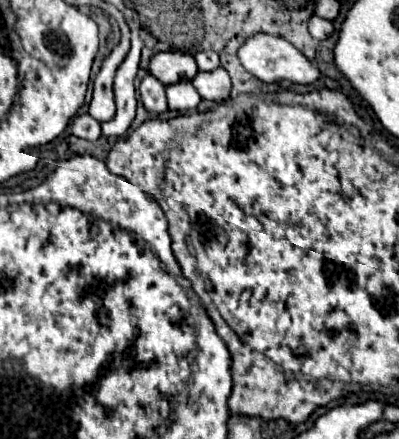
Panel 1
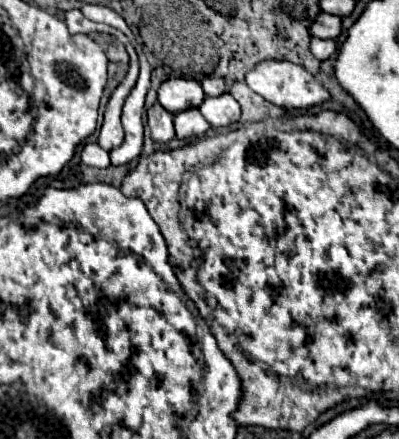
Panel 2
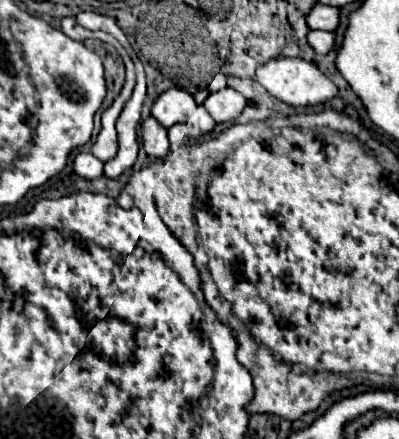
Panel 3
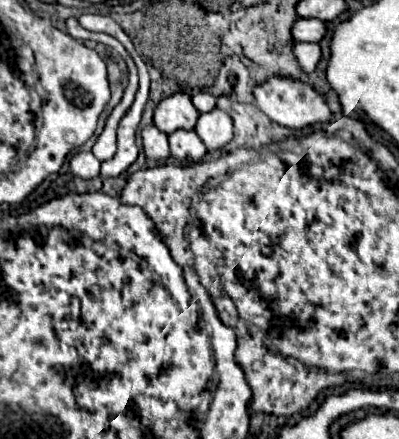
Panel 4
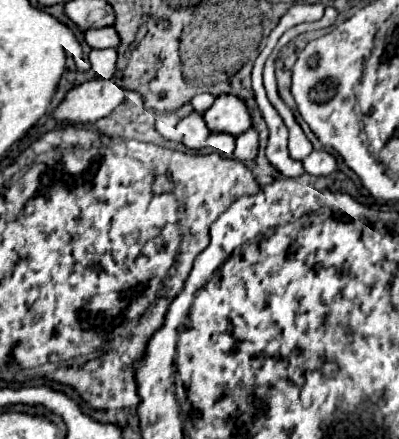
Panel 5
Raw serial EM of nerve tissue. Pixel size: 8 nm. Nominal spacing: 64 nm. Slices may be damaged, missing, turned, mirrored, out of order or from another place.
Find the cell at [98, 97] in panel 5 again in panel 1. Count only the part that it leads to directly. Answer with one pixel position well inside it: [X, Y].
[271, 59]

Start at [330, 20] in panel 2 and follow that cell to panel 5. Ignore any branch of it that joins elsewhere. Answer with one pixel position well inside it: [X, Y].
[104, 37]

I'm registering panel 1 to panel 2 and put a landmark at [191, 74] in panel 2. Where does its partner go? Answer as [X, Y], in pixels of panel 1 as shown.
[184, 51]

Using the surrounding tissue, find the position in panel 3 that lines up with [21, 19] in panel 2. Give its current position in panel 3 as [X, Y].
[16, 28]

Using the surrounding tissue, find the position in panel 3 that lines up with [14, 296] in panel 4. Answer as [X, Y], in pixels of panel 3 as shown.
[16, 295]

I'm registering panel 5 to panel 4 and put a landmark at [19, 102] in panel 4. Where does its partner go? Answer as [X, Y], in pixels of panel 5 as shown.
[385, 98]

